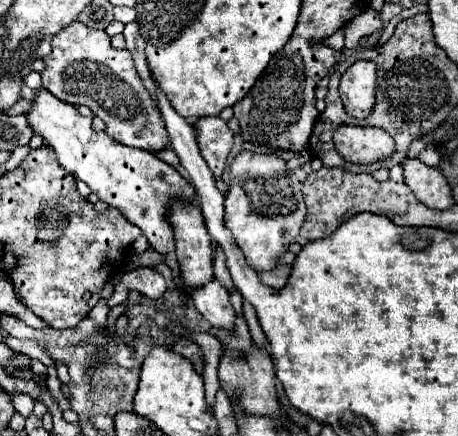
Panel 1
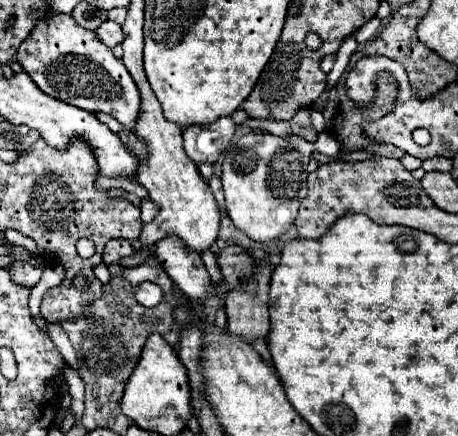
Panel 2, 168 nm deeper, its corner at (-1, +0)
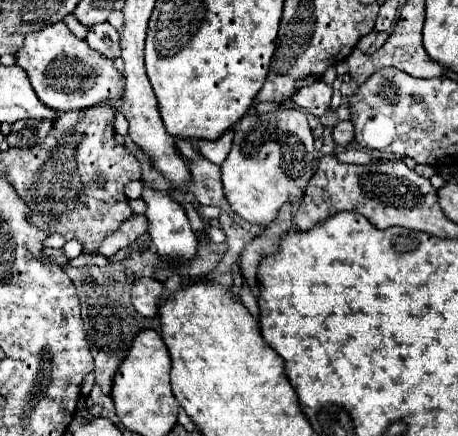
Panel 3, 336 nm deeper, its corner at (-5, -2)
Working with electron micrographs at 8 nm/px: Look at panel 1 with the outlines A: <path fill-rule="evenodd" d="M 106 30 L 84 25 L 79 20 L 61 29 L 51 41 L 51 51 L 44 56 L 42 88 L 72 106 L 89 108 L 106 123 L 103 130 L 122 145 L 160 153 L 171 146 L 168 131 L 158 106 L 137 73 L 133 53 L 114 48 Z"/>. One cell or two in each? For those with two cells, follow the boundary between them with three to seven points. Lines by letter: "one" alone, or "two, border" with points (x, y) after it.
A: one

